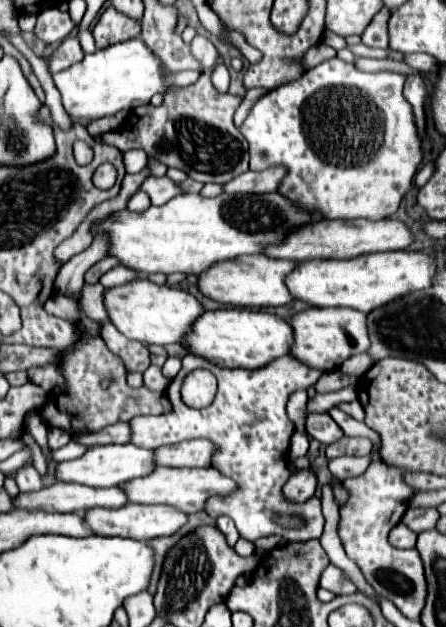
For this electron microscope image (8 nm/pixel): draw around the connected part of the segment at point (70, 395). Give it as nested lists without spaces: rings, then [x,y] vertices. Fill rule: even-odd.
[[[82,336],[76,344],[72,344],[64,354],[64,378],[66,388],[62,394],[50,396],[48,404],[42,408],[42,418],[48,426],[66,430],[68,434],[80,432],[96,432],[108,424],[128,422],[138,414],[164,414],[170,404],[162,392],[150,392],[148,388],[132,390],[126,384],[124,364],[114,356],[102,338]],[[102,380],[108,380],[110,386],[104,390],[100,386]]]

